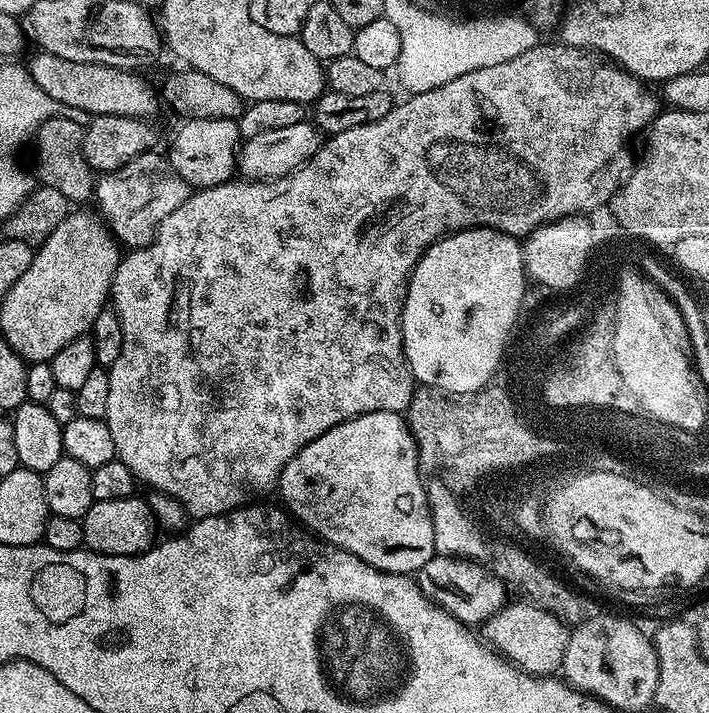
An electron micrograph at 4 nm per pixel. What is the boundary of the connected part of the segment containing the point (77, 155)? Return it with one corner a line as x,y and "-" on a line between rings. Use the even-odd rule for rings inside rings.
63,114
50,117
36,132
36,176
41,185
50,190
58,190
69,205
84,206
93,199
96,190
97,177
84,157
85,125
66,118
-
40,179
40,180
38,180

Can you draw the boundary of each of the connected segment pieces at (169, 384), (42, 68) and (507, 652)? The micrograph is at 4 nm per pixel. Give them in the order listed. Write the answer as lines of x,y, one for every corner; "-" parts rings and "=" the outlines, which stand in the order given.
538,42
538,43
536,43
536,44
535,44
535,45
534,45
534,46
533,46
533,47
532,47
532,48
531,48
531,49
530,49
530,50
526,50
526,54
518,54
518,58
510,58
510,62
502,62
502,63
501,63
501,64
499,64
499,65
498,65
498,66
486,66
486,67
485,67
485,68
483,68
483,69
482,69
482,70
474,70
474,71
473,71
473,72
471,72
471,73
470,73
470,74
462,74
462,75
461,75
461,76
459,76
459,77
458,77
458,78
454,78
454,79
453,79
453,80
451,80
451,81
450,81
450,82
446,82
446,83
445,83
445,84
443,84
443,85
442,85
442,86
438,86
438,87
437,87
437,88
435,88
435,89
434,89
434,90
430,90
430,91
429,91
429,92
418,92
418,93
415,93
415,95
413,95
413,96
412,96
412,97
411,97
411,98
404,98
404,99
408,99
408,100
404,100
404,101
402,101
402,102
401,102
401,104
400,104
400,101
399,101
399,103
397,103
397,104
396,104
396,105
395,105
395,106
394,106
394,107
392,107
392,109
391,109
391,110
390,110
390,114
386,114
386,118
378,118
378,122
366,122
366,126
354,126
354,130
342,130
342,134
338,134
338,135
337,135
337,136
328,136
328,137
327,137
327,139
325,139
325,140
324,140
324,141
323,141
323,143
321,143
321,145
320,145
320,148
319,148
319,149
318,149
318,151
317,151
317,152
315,152
315,154
313,154
313,155
312,155
312,157
311,157
311,158
309,158
309,159
308,159
308,161
307,161
307,162
306,162
306,163
304,163
304,164
303,164
303,166
302,166
302,167
300,167
300,168
299,168
299,169
298,169
298,170
294,170
294,171
293,171
293,172
291,172
291,173
290,173
290,174
286,174
286,175
285,175
285,176
283,176
283,177
282,177
282,178
278,178
278,179
277,179
277,180
246,180
246,179
243,179
243,178
233,178
233,179
230,179
230,180
227,180
227,181
226,181
226,182
225,182
225,184
219,184
219,185
218,185
218,186
214,186
214,187
213,187
213,188
202,188
202,189
199,189
199,190
196,190
196,191
193,191
193,192
192,192
192,193
191,193
191,195
189,195
189,197
188,197
188,200
187,200
187,201
186,201
186,202
182,202
182,206
178,206
178,210
174,210
174,214
170,214
170,215
169,215
169,216
167,216
167,218
166,218
166,219
165,219
165,220
162,220
162,221
160,221
160,223
159,223
159,224
157,224
157,225
156,225
156,235
155,235
155,236
153,236
153,238
152,238
152,240
151,240
151,241
150,241
150,242
149,242
149,243
148,243
148,244
147,244
147,245
146,245
146,246
145,246
145,247
144,247
144,248
133,248
133,249
131,249
131,251
129,251
129,252
128,252
128,253
127,253
127,255
125,255
125,256
124,256
124,257
123,257
123,259
121,259
121,262
120,262
120,265
119,265
119,266
118,266
118,270
117,270
117,271
116,271
116,273
115,273
115,274
114,274
114,282
113,282
113,283
112,283
112,290
111,290
111,293
110,293
110,304
111,304
111,307
113,307
113,308
115,308
115,310
116,310
116,313
117,313
117,314
118,314
118,322
122,322
122,354
118,354
118,362
114,362
114,366
113,366
113,367
112,367
112,368
110,368
110,369
108,369
108,377
109,377
109,378
110,378
110,399
109,399
109,403
108,403
108,409
107,409
107,410
106,410
106,418
105,418
105,419
104,419
104,420
105,420
105,421
106,421
106,423
107,423
107,424
108,424
108,425
109,425
109,426
110,426
110,435
112,435
112,437
114,437
114,446
115,446
115,447
116,447
116,454
117,454
117,457
118,457
118,458
119,458
119,459
120,459
120,460
121,460
121,461
122,461
122,462
126,462
126,466
130,466
130,470
131,470
131,471
132,471
132,472
133,472
133,473
134,473
134,475
136,475
136,478
137,478
137,481
139,481
139,483
140,483
140,484
141,484
141,485
144,485
144,484
149,484
149,486
150,486
150,487
149,487
149,489
152,489
152,490
155,490
155,491
158,491
158,492
161,492
161,493
162,493
162,494
166,494
166,495
167,495
167,496
169,496
169,497
170,497
170,498
174,498
174,499
175,499
175,500
176,500
176,501
178,501
178,503
180,503
180,504
181,504
181,506
182,506
182,507
184,507
184,509
186,509
186,511
188,511
188,515
189,515
189,517
192,517
192,518
195,518
195,519
196,519
196,520
201,520
201,519
202,519
202,518
206,518
206,517
207,517
207,516
220,516
220,515
221,515
221,514
222,514
222,513
224,513
224,512
232,512
232,511
233,511
233,510
234,510
234,509
235,509
235,508
243,508
243,507
245,507
245,506
247,506
247,505
249,505
249,504
251,504
251,503
253,503
253,502
256,502
256,501
259,501
259,500
260,500
260,499
261,499
261,498
264,498
264,497
267,497
267,496
264,496
264,495
266,495
266,494
267,494
267,492
268,492
268,491
270,491
270,490
271,490
271,488
272,488
272,491
273,491
273,489
275,489
275,488
276,488
276,487
277,487
277,485
279,485
279,483
280,483
280,475
281,475
281,474
282,474
282,470
283,470
283,469
284,469
284,467
285,467
285,466
286,466
286,465
287,465
287,464
288,464
288,463
289,463
289,462
290,462
290,458
294,458
294,457
295,457
295,456
296,456
296,455
297,455
297,454
298,454
298,453
300,453
300,452
301,452
301,450
303,450
303,449
304,449
304,448
305,448
305,447
306,447
306,446
307,446
307,444
309,444
309,443
310,443
310,442
314,442
314,441
315,441
315,440
317,440
317,439
318,439
318,437
319,437
319,436
321,436
321,435
322,435
322,434
326,434
326,430
330,430
330,429
331,429
331,428
333,428
333,427
334,427
334,426
338,426
338,425
339,425
339,424
341,424
341,423
342,423
342,422
346,422
346,421
347,421
347,420
352,420
352,419
354,419
354,418
355,418
355,416
361,416
361,415
362,415
362,414
370,414
370,413
371,413
371,412
399,412
399,413
401,413
401,414
404,414
404,413
407,413
407,410
408,410
408,407
409,407
409,406
410,406
410,404
411,404
411,398
412,398
412,394
413,394
413,389
414,389
414,381
413,381
413,379
412,379
412,371
410,371
410,370
409,370
409,369
408,369
408,365
407,365
407,364
405,364
405,362
404,362
404,343
403,343
403,342
402,342
402,330
401,330
401,329
400,329
400,311
401,311
401,310
402,310
402,306
403,306
403,305
404,305
404,295
405,295
405,294
406,294
406,290
407,290
407,289
408,289
408,279
409,279
409,278
410,278
410,277
412,277
412,271
413,271
413,270
414,270
414,266
415,266
415,265
416,265
416,264
417,264
417,262
418,262
418,261
419,261
419,260
421,260
421,258
423,258
423,256
424,256
424,252
425,252
425,250
427,250
427,248
428,248
428,247
429,247
429,246
430,246
430,245
432,245
432,244
434,244
434,243
436,243
436,241
437,241
437,240
439,240
439,239
440,239
440,237
441,237
441,236
447,236
447,235
449,235
449,234
451,234
451,233
454,233
454,232
463,232
463,231
464,231
464,229
466,229
466,228
494,228
494,229
496,229
496,231
498,231
498,232
504,232
504,233
506,233
506,234
507,234
507,235
508,235
508,236
515,236
515,237
517,237
517,238
523,238
523,237
525,237
525,236
527,236
527,235
528,235
528,233
529,233
529,232
533,232
533,231
534,231
534,229
536,229
536,227
538,227
538,225
539,225
539,224
548,224
548,223
550,223
550,221
552,221
552,220
560,220
560,219
561,219
561,218
563,218
563,216
574,216
574,215
577,215
577,214
588,214
588,213
591,213
591,211
590,211
590,210
591,210
591,208
592,208
592,207
594,207
594,206
595,206
595,204
604,204
604,205
607,205
607,204
608,204
608,203
609,203
609,201
611,201
611,199
612,199
612,195
613,195
613,194
614,194
614,193
615,193
615,192
616,192
616,189
617,189
617,188
619,188
619,187
620,187
620,185
621,185
621,183
622,183
622,181
623,181
623,180
624,180
624,179
625,179
625,176
626,176
626,173
627,173
627,172
628,172
628,171
629,171
629,168
630,168
630,160
629,160
629,164
628,164
628,139
630,139
630,138
631,138
631,136
636,136
636,135
638,135
638,134
639,134
639,132
640,132
640,131
641,131
641,132
640,132
640,135
641,135
641,133
643,133
643,132
644,132
644,131
645,131
645,129
647,129
647,128
648,128
648,127
649,127
649,125
651,125
651,123
652,123
652,121
653,121
653,120
655,120
655,119
656,119
656,117
657,117
657,115
658,115
658,107
657,107
657,108
656,108
656,100
655,100
655,98
654,98
654,97
652,97
652,96
651,96
651,94
650,94
650,93
648,93
648,88
649,88
649,85
648,85
648,84
647,84
647,83
645,83
645,81
642,81
642,80
639,80
639,78
638,78
638,77
637,77
637,76
632,76
632,75
630,75
630,73
629,73
629,72
626,72
626,71
624,71
624,69
623,69
623,68
621,68
621,67
619,67
619,66
617,66
617,65
615,65
615,64
613,64
613,63
611,63
611,62
609,62
609,61
608,61
608,60
607,60
607,59
604,59
604,58
601,58
601,57
600,57
600,56
599,56
599,55
596,55
596,54
593,54
593,53
591,53
591,52
589,52
589,51
587,51
587,50
585,50
585,49
582,49
582,48
569,48
569,47
568,47
568,45
567,45
567,44
565,44
565,43
563,43
563,42
555,42
555,43
556,43
556,44
544,44
544,42
=
37,51
32,61
27,61
28,72
58,106
81,108
92,116
118,114
152,118
156,112
156,92
143,80
143,75
132,70
111,68
101,64
70,62
49,52
=
527,602
505,603
482,625
482,639
489,648
495,650
505,660
516,665
522,672
537,678
548,678
559,673
563,666
570,635
569,625
554,614
534,607

